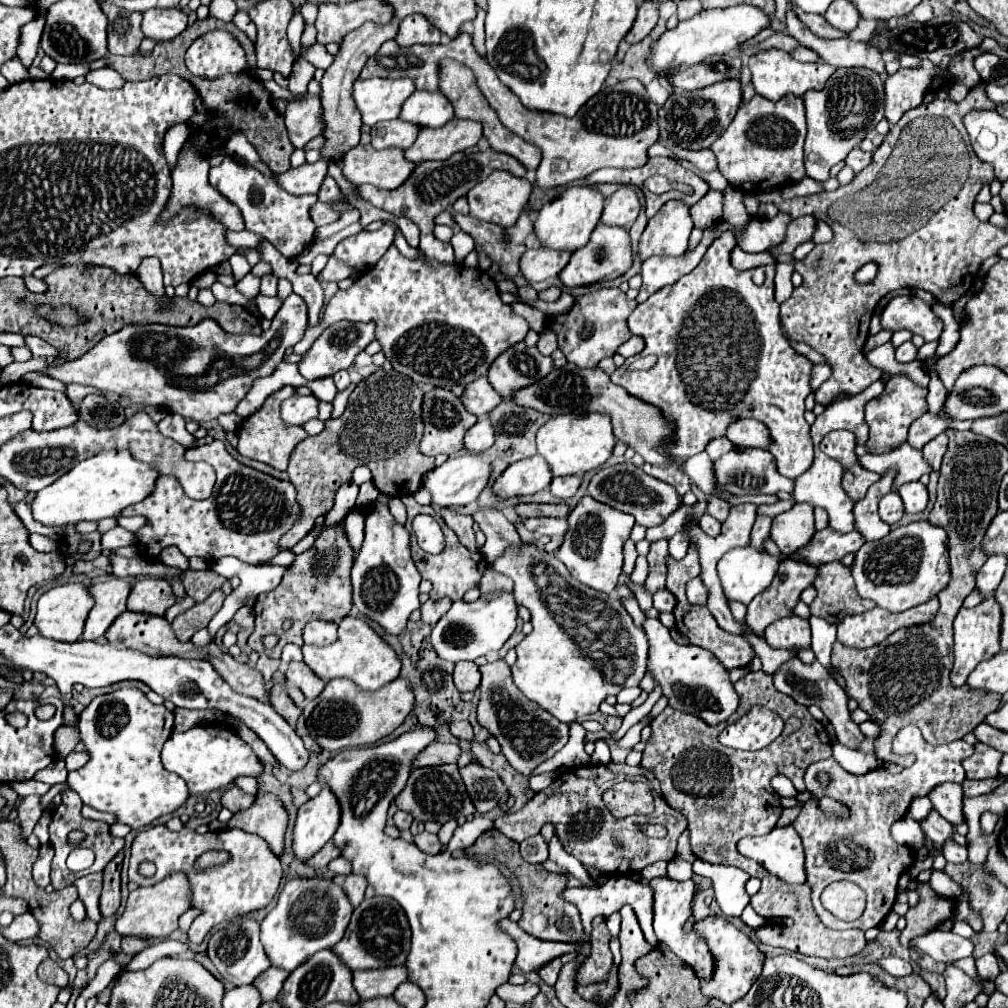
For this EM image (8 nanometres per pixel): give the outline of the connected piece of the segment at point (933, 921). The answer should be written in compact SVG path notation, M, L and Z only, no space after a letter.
M918 883L916 891L920 893L922 901L906 913L906 929L900 935L900 943L904 947L908 947L912 937L930 933L942 921L952 917L952 901L938 897L928 883Z

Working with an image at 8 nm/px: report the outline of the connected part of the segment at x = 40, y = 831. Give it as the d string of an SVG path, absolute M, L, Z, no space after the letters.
M46 811L46 813L38 819L38 823L36 823L36 827L34 827L34 833L38 835L40 843L48 843L48 825L50 825L50 821L52 821L52 813Z

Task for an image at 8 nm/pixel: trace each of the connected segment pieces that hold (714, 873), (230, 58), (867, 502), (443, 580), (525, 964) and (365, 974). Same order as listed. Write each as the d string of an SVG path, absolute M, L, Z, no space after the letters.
M696 859L692 865L693 872L712 881L714 897L724 913L724 917L740 917L750 897L744 889L750 879L748 873L736 867L724 867Z
M210 31L194 41L186 51L186 67L194 74L206 78L216 78L228 73L240 73L246 63L244 49L226 31Z
M886 471L880 481L876 481L876 485L872 485L866 493L866 497L862 501L856 503L854 507L854 517L856 517L856 529L864 535L866 541L872 539L882 539L888 535L890 525L884 523L878 515L878 501L892 491L892 481L896 477L896 471Z
M406 495L402 497L406 509L408 509L408 521L406 521L406 529L410 531L410 541L411 541L411 556L416 565L416 569L420 571L420 575L432 583L432 591L430 591L430 599L442 599L442 597L450 597L452 601L458 601L462 599L462 595L470 589L470 587L476 587L480 583L480 577L482 577L482 571L484 567L487 566L487 562L484 561L483 555L477 551L473 554L464 547L460 545L457 535L452 531L444 522L439 513L434 513L434 519L439 523L446 540L446 549L438 555L430 555L426 551L422 551L418 547L418 543L415 541L415 535L412 533L412 521L416 515L420 513L426 513L426 507L420 507L412 495Z
M500 921L500 927L504 927L504 931L508 935L512 935L512 939L516 941L518 945L518 957L516 957L516 965L522 969L522 971L536 971L540 969L540 965L546 965L548 961L564 955L564 953L570 953L570 951L576 951L576 945L574 943L550 943L550 941L542 941L542 939L536 939L532 935L528 935L524 929L518 927L518 923L514 921Z
M404 965L354 971L354 987L356 987L360 999L388 997L404 981L408 981L408 969L404 969Z

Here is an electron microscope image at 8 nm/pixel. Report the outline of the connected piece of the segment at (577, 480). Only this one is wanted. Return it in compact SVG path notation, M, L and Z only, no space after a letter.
M572 475L572 477L554 477L552 483L550 483L550 491L560 497L560 499L568 499L572 497L578 487L582 483L582 477L580 475Z

